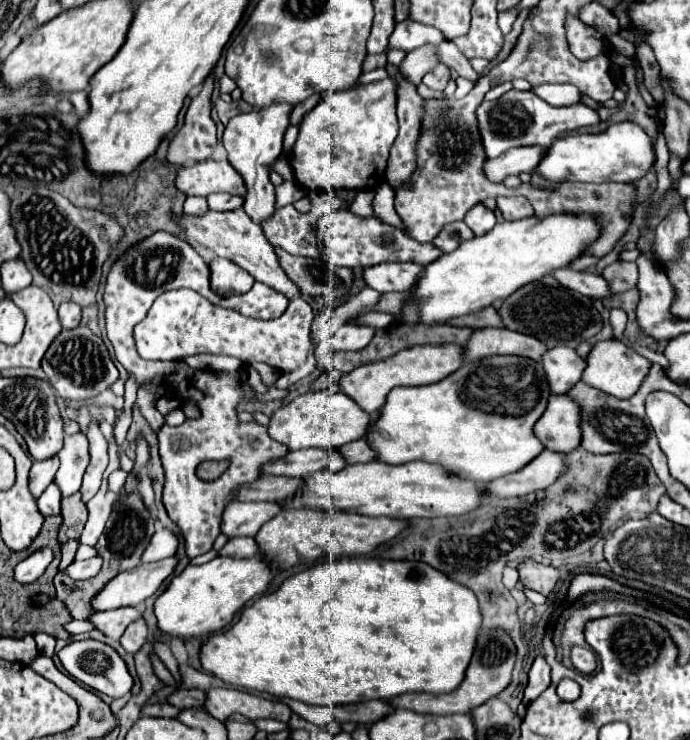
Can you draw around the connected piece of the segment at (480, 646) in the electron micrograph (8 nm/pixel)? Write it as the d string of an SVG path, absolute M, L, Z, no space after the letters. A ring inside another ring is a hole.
M483 629L477 637L475 653L469 661L469 667L465 671L463 683L447 695L431 695L431 693L405 693L401 697L391 699L389 703L393 707L411 709L417 713L431 713L431 715L455 715L455 713L471 713L475 707L485 703L487 699L499 695L509 683L511 683L511 671L515 667L517 649L511 641L509 633L505 629Z

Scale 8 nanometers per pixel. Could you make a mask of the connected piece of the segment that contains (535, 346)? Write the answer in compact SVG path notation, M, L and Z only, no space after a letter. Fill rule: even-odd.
M485 327L477 329L471 335L465 349L465 357L467 361L479 361L491 355L519 355L529 357L533 361L541 361L545 351L545 343L531 335L509 331L505 327Z

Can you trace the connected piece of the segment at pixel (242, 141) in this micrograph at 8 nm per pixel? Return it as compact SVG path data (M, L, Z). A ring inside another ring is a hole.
M275 103L261 111L233 117L223 133L223 147L227 149L227 159L243 177L247 187L243 209L255 223L261 223L263 219L271 217L275 211L275 187L269 181L269 165L275 163L275 159L281 155L283 135L285 129L289 127L289 113L291 113L291 105Z

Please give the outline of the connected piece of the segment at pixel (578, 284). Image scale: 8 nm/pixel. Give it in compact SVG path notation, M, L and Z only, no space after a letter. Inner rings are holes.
M569 267L557 269L555 279L565 285L567 289L573 289L581 295L587 295L591 299L607 299L611 297L611 289L607 281L601 275L595 273L585 273L585 271L573 271Z

